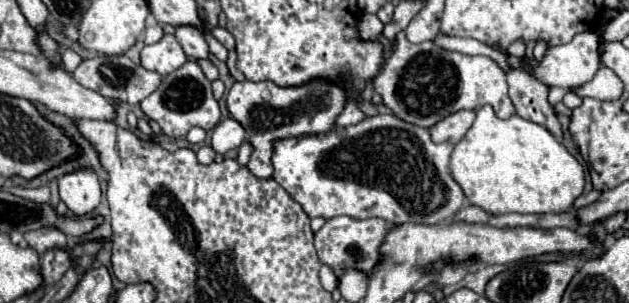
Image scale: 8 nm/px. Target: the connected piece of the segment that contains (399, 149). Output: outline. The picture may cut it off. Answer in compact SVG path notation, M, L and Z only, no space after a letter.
M377 114L365 116L361 124L335 128L325 134L305 134L297 138L275 140L271 162L273 180L277 180L289 192L289 196L303 206L303 210L311 218L335 218L345 214L357 220L383 218L393 224L437 224L449 220L465 204L465 194L449 172L451 152L451 144L431 142L427 128L405 124L403 120L397 120L397 116L393 114Z

